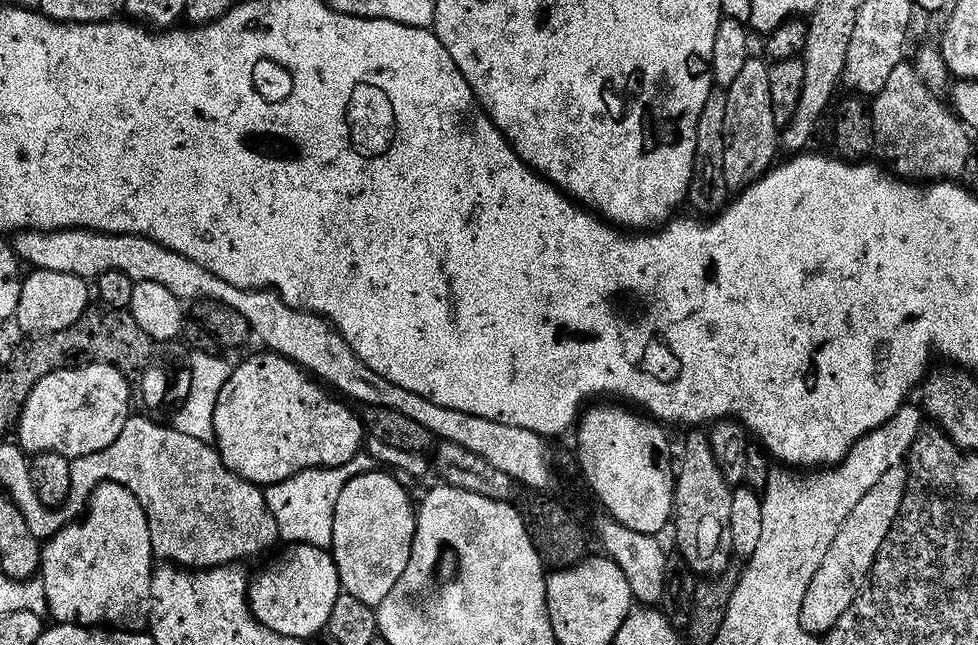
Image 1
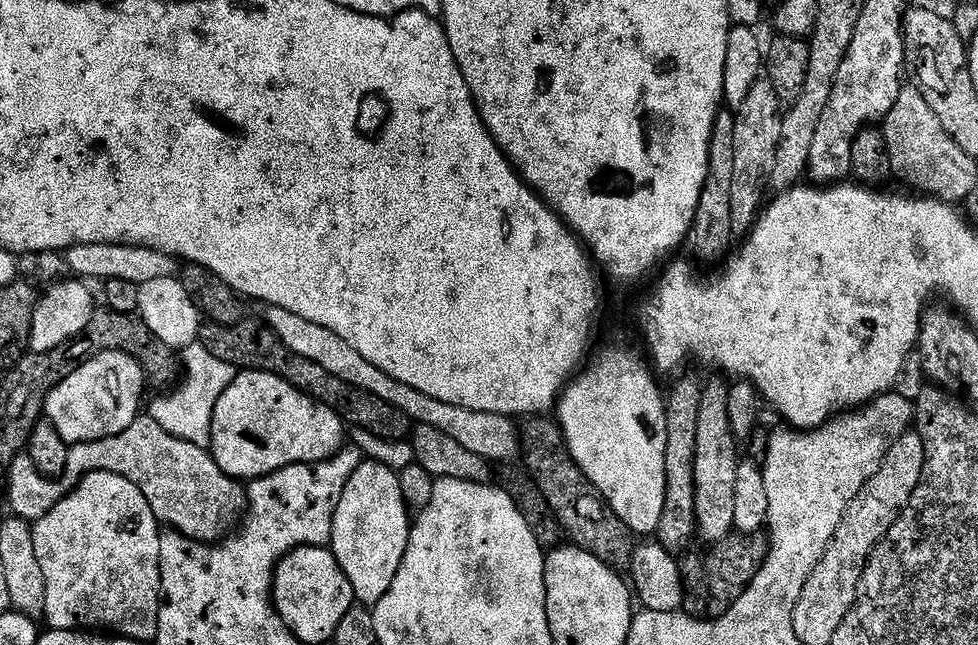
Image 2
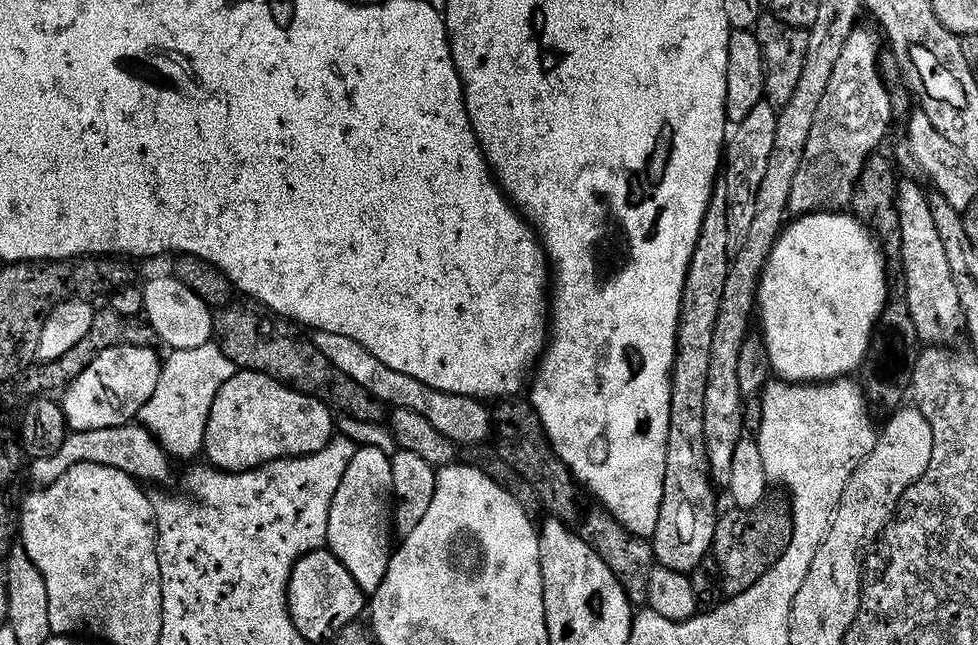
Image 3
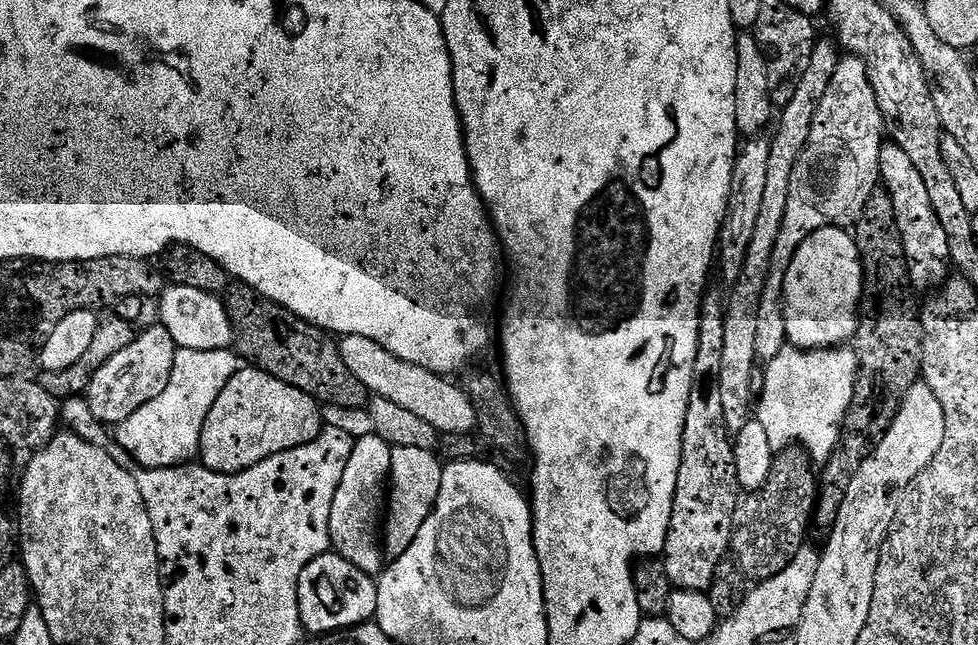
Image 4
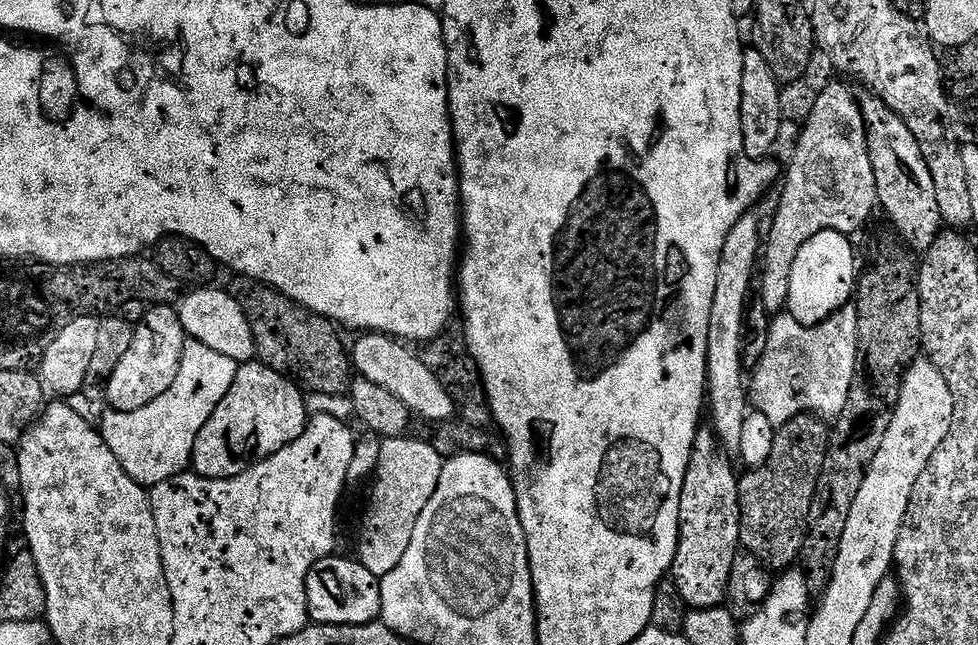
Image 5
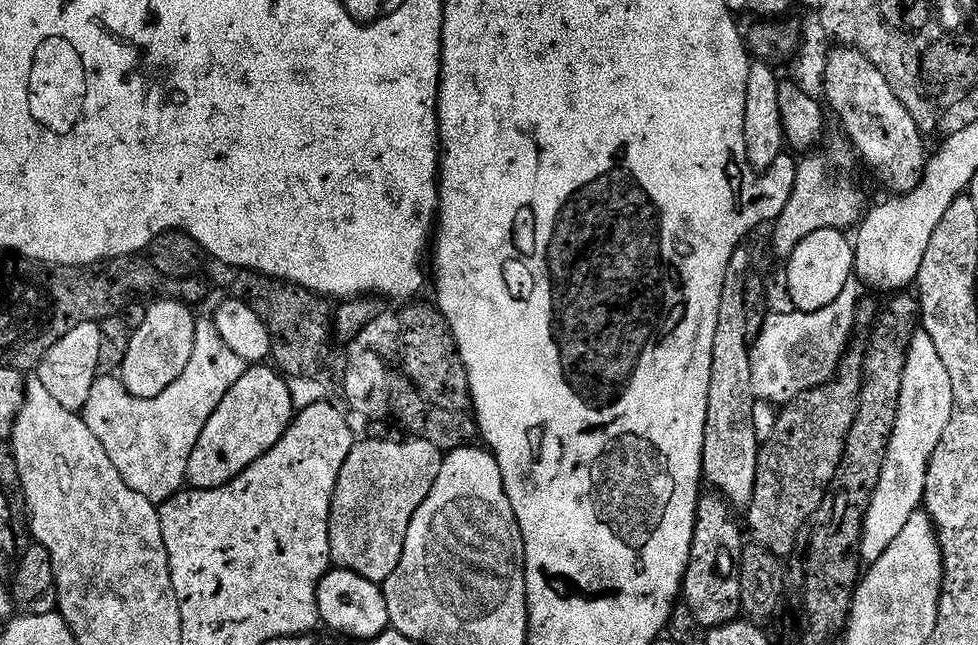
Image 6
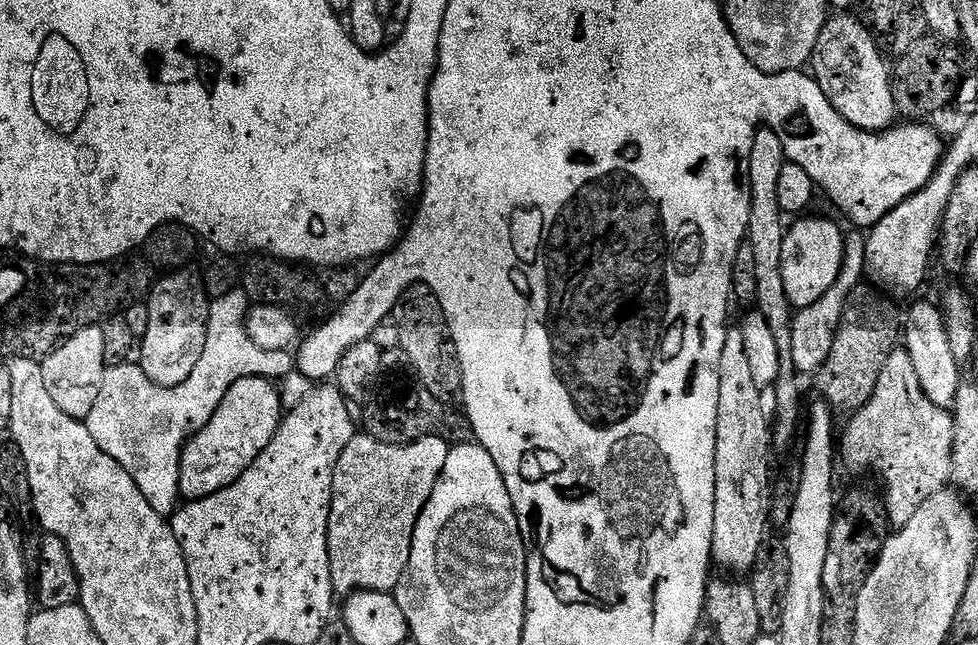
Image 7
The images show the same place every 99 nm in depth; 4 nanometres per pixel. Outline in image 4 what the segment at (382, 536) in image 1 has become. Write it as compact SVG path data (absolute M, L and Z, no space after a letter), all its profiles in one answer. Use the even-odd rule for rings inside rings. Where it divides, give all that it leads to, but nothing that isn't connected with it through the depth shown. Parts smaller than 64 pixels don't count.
M375 434L363 436L361 440L355 441L350 462L346 462L342 482L338 482L338 490L334 494L334 506L330 506L330 538L336 555L346 558L354 566L358 566L358 570L373 578L379 577L386 564L382 547L382 513L386 508L386 489L392 475L392 450L391 444Z

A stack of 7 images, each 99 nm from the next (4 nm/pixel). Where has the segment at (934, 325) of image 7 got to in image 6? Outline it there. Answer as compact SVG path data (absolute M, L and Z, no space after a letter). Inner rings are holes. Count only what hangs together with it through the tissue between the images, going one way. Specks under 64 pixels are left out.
M918 330L906 354L898 418L888 443L888 453L884 459L880 481L866 510L859 550L865 561L873 562L882 558L890 542L894 542L894 538L902 534L906 522L910 522L915 512L921 511L930 458L938 442L942 442L946 426L950 426L953 410L954 386L950 386L950 374L946 374L946 366L938 355L937 347L934 346L934 338L930 338L928 332Z

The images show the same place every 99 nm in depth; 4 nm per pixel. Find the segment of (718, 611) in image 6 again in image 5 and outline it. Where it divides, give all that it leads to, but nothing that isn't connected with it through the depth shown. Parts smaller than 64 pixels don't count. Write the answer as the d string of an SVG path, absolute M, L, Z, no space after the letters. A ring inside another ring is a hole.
M701 427L694 438L690 466L682 490L680 541L670 573L670 579L675 584L678 594L682 594L685 605L692 610L718 608L727 601L730 570L742 548L740 542L740 482L738 472L732 469L731 459L733 460L733 457L728 449L720 443L711 427Z

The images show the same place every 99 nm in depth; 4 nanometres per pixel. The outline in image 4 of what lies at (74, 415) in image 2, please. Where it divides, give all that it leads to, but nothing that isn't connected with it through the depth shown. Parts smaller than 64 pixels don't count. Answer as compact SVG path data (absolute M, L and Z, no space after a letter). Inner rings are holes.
M163 326L155 327L141 331L136 340L126 346L126 350L114 354L114 358L110 358L94 374L86 393L88 408L94 419L109 426L126 422L134 410L146 406L146 402L154 402L154 398L168 388L178 349L174 338L170 338Z

